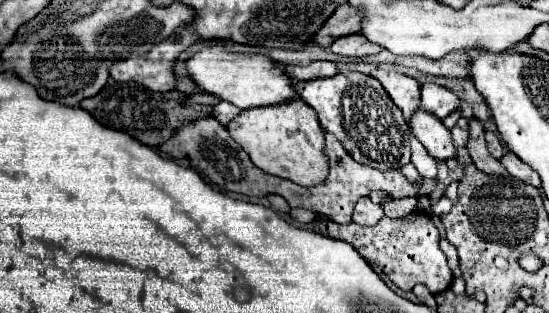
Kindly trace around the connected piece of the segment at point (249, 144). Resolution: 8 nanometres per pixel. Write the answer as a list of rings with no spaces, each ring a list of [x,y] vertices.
[[[291,98],[273,106],[247,108],[237,114],[227,132],[249,154],[251,162],[273,176],[293,180],[303,186],[317,186],[327,176],[327,156],[323,154],[323,130],[315,110],[301,98]]]

